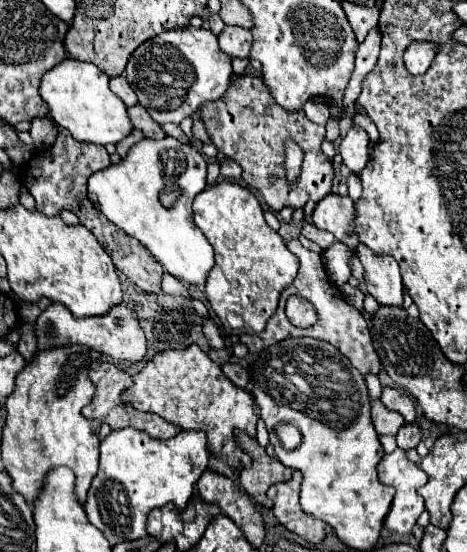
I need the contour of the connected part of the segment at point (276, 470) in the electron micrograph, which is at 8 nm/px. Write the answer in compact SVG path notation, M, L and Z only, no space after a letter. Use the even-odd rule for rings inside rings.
M235 433L237 437L237 443L251 455L253 459L253 465L251 467L245 467L239 475L239 481L241 481L241 487L261 505L261 507L267 507L271 509L271 501L267 499L267 489L273 485L273 483L279 483L279 481L289 481L291 475L293 475L293 469L291 467L285 467L283 463L279 463L277 459L269 457L265 453L263 447L257 445L255 439L247 437L245 433Z

